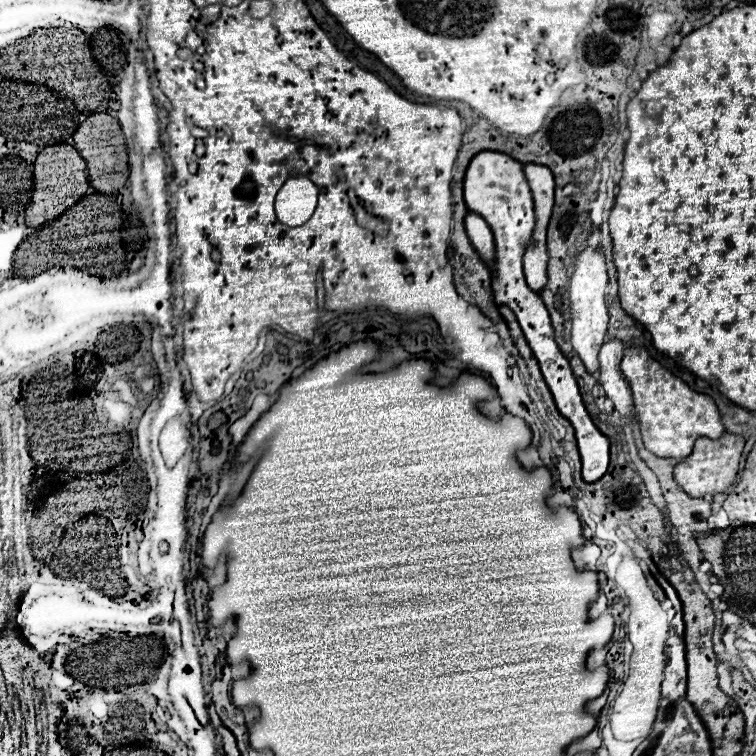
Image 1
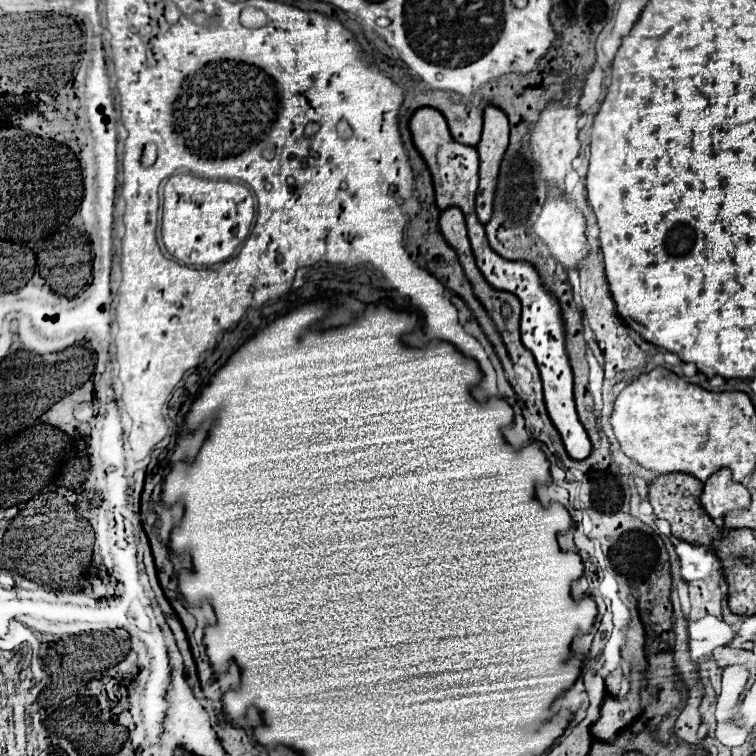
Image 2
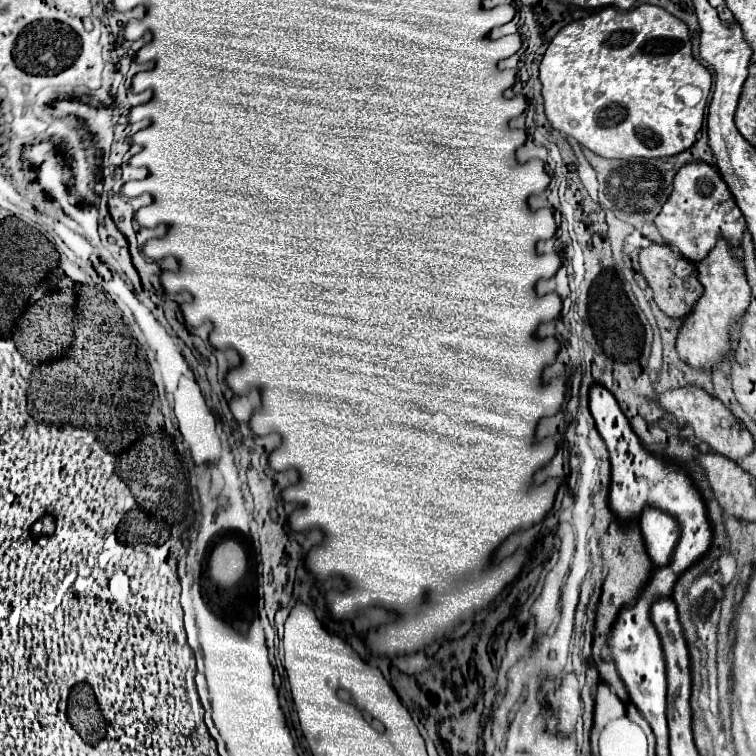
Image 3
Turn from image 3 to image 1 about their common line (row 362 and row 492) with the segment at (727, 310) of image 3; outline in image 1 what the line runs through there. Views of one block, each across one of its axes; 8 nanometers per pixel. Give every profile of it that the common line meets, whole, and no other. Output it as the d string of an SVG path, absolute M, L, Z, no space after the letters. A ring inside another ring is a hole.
M724 432L718 440L710 440L710 438L698 438L694 444L694 450L688 458L680 460L674 468L674 480L682 486L682 490L686 490L686 494L690 496L702 496L702 498L710 498L714 494L724 492L726 488L732 486L732 482L736 480L738 474L738 462L744 450L744 438L736 436L736 434L728 434Z

